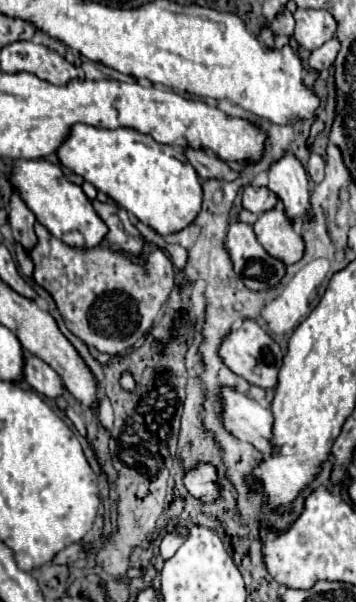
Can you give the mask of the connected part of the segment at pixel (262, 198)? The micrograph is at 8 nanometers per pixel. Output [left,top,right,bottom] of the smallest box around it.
[242,185,278,215]

